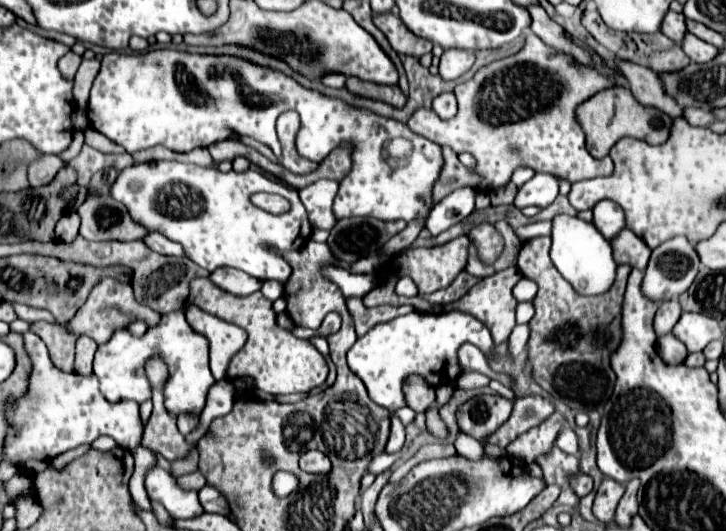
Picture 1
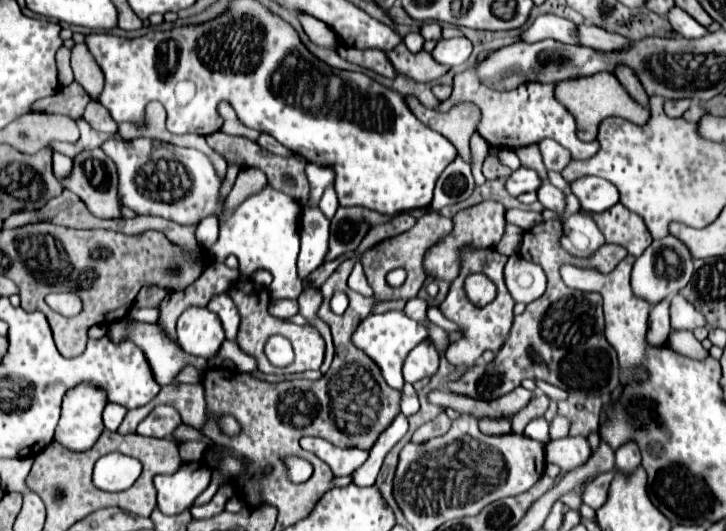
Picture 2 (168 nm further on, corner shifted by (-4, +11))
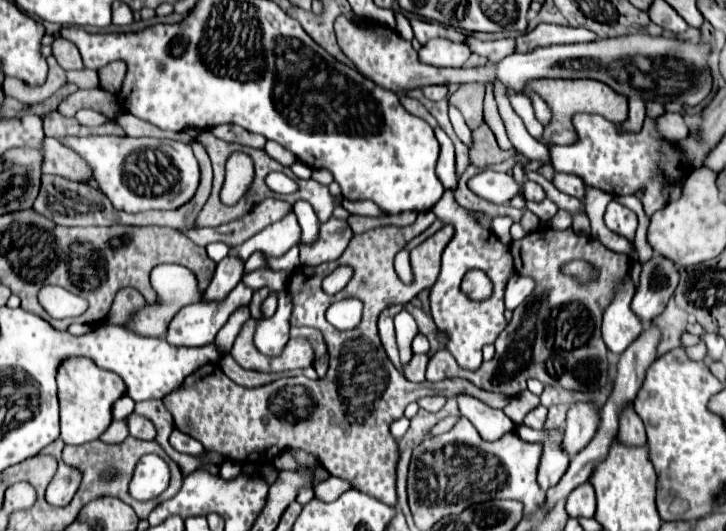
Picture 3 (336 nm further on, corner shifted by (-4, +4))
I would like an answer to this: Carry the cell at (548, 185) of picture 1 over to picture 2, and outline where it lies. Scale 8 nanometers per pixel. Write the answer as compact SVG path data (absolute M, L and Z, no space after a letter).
M518 168L506 180L506 190L512 196L520 196L524 192L536 192L536 188L540 186L542 186L542 178L538 176L536 170L530 170L530 168Z

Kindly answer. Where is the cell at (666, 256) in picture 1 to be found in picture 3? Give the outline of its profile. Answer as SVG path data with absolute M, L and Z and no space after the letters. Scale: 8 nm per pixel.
M654 255L648 263L642 265L640 287L632 299L632 311L642 319L644 325L664 311L678 285L678 279L680 275L674 263L660 255Z

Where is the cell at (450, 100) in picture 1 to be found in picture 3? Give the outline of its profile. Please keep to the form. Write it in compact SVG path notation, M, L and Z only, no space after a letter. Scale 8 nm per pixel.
M430 85L430 87L422 87L422 93L424 93L424 97L428 97L432 101L442 101L448 93L448 87L446 85Z

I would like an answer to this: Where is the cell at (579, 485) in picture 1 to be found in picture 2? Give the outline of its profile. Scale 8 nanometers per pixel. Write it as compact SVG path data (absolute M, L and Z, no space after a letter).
M566 436L560 440L552 440L546 446L546 462L558 464L562 472L570 472L578 466L584 466L586 460L590 460L592 450L586 438L578 436Z

